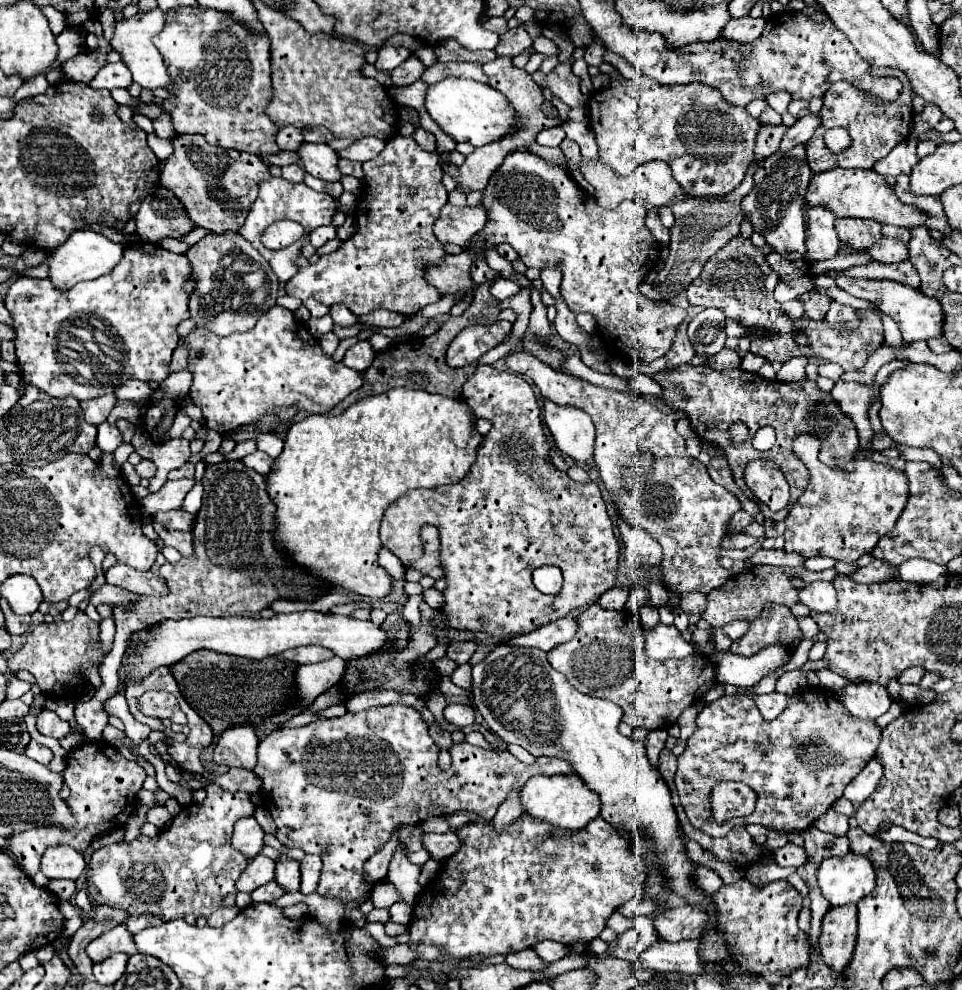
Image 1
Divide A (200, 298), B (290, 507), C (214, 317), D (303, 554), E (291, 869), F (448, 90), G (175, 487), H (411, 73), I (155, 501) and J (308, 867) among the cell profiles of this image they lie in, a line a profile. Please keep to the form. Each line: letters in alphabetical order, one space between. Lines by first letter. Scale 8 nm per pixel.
A C
B D
E
F
G I
H
J

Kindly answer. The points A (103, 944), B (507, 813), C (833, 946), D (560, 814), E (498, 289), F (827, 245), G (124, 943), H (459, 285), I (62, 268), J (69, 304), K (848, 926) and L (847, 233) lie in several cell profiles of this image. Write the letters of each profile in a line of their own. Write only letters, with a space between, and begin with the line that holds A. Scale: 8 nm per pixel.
A G
B
C K
D
E
F
H
I
J
L

